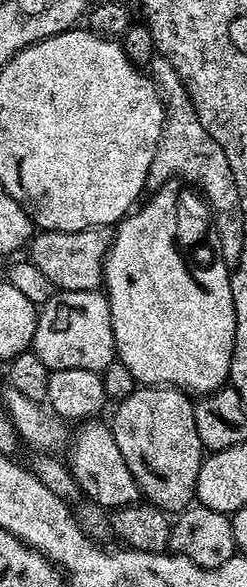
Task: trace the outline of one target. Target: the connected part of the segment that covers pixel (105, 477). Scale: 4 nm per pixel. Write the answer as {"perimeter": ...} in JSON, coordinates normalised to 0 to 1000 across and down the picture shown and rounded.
{"perimeter":[[[409,714],[332,716],[308,727],[316,731],[287,738],[271,794],[332,842],[425,871],[559,859],[579,847],[571,831],[530,809],[514,789],[498,789],[498,773],[482,768],[482,755],[466,755],[453,729],[429,719],[421,724]]]}

